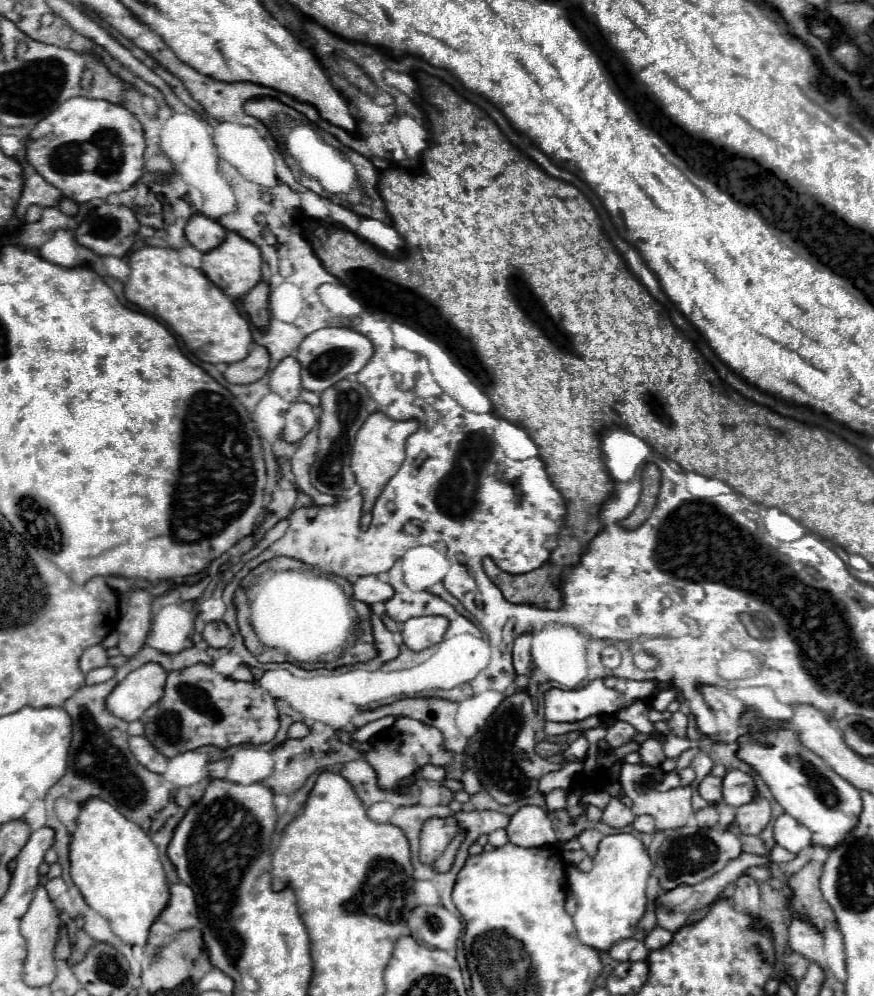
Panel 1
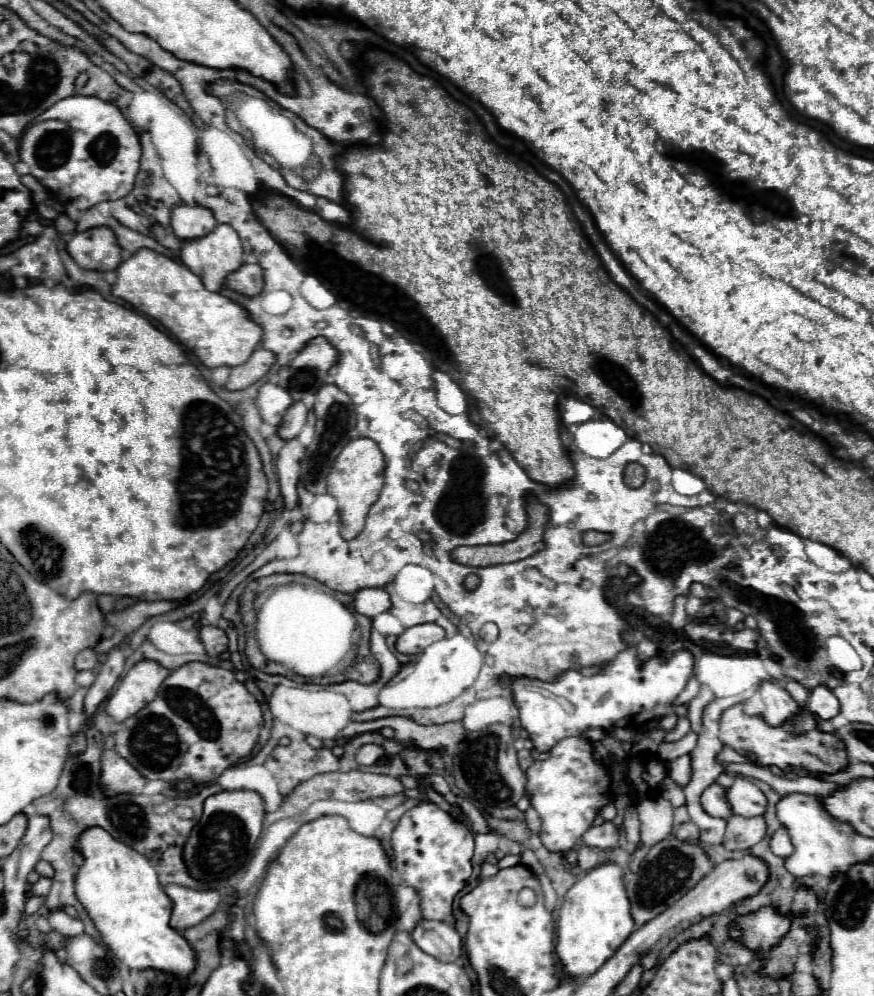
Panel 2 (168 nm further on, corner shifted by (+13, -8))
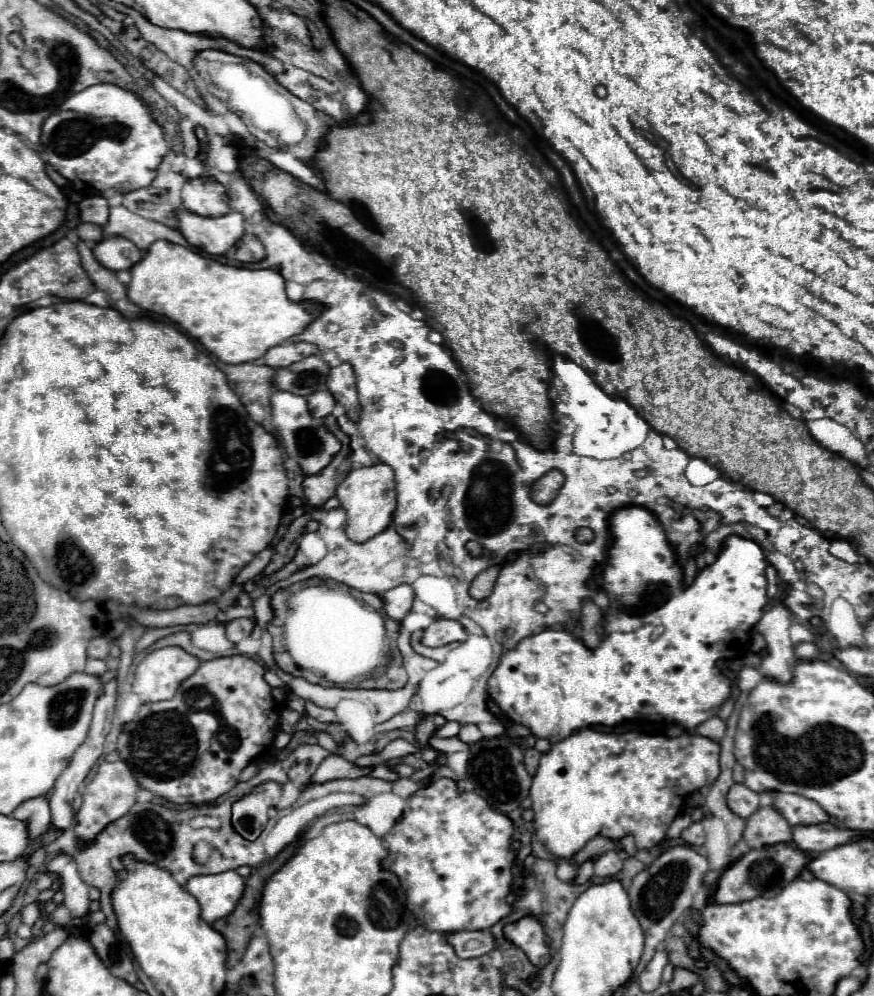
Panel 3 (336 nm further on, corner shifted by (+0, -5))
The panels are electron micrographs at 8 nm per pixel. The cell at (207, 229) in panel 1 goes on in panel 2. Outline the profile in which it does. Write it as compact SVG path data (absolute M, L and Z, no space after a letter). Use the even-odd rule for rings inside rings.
M178 204L170 212L172 212L172 230L180 240L206 236L206 232L212 232L218 226L212 210L198 204L194 206Z

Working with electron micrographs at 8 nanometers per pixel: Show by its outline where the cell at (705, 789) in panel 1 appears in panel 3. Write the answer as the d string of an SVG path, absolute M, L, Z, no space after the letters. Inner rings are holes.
M735 783L727 793L727 805L735 815L747 819L759 809L759 793L751 791L743 783Z

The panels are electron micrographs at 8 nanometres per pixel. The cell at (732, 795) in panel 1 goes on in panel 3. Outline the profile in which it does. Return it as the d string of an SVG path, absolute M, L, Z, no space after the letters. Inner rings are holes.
M767 793L771 799L771 807L779 809L791 827L809 825L809 823L825 823L829 815L811 799L793 795L793 793Z

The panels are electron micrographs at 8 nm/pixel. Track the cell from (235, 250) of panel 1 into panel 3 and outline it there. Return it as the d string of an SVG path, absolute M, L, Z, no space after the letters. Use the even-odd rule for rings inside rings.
M179 211L179 231L187 243L207 255L229 255L239 237L245 237L245 219L241 213L233 211L217 219L203 219L189 211Z

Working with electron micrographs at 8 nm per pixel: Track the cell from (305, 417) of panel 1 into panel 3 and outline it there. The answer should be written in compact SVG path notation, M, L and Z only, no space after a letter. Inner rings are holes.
M317 391L307 397L307 405L315 419L323 419L323 417L331 415L331 411L335 407L335 399L329 391Z

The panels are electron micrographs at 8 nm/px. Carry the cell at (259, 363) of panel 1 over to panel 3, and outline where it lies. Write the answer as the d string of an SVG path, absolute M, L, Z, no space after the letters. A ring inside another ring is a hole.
M283 343L283 345L271 347L259 359L259 363L273 367L273 369L281 369L281 367L289 367L289 365L301 361L303 357L309 357L315 353L317 353L317 347L309 345L309 343Z

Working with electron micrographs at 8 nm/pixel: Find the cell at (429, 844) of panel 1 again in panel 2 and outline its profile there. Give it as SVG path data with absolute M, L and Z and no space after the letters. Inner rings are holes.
M418 802L408 810L390 838L396 866L404 870L404 886L410 886L420 896L420 910L424 920L444 920L454 926L452 916L454 898L464 890L472 876L474 832L450 812L444 812L434 802Z

